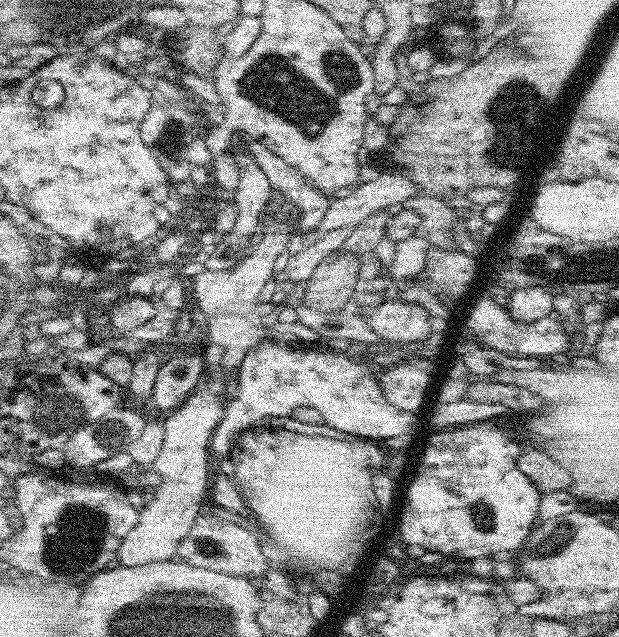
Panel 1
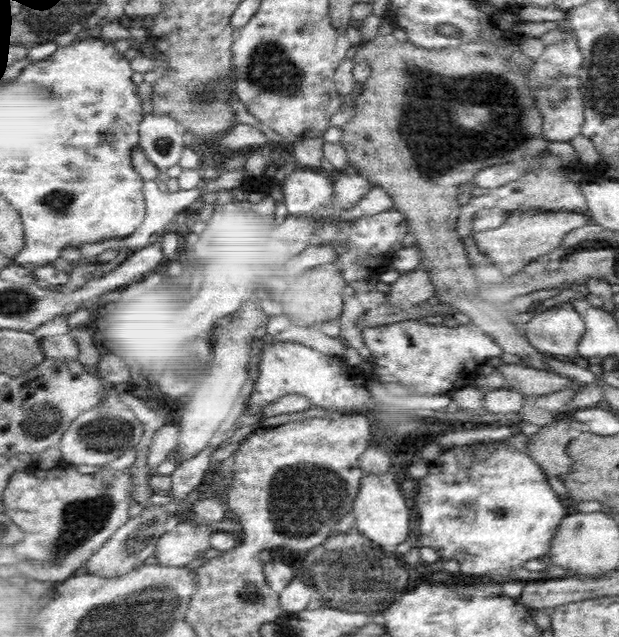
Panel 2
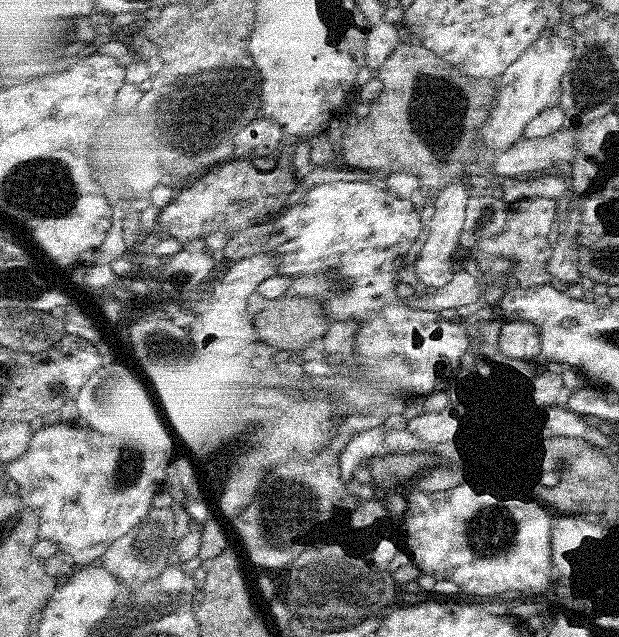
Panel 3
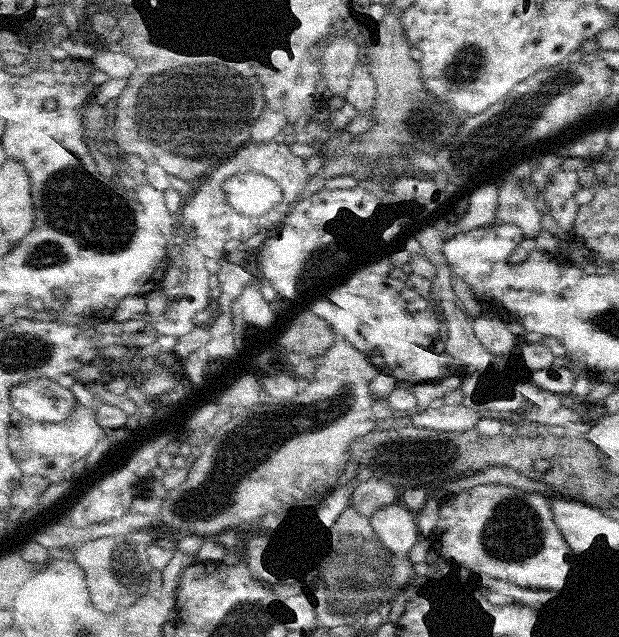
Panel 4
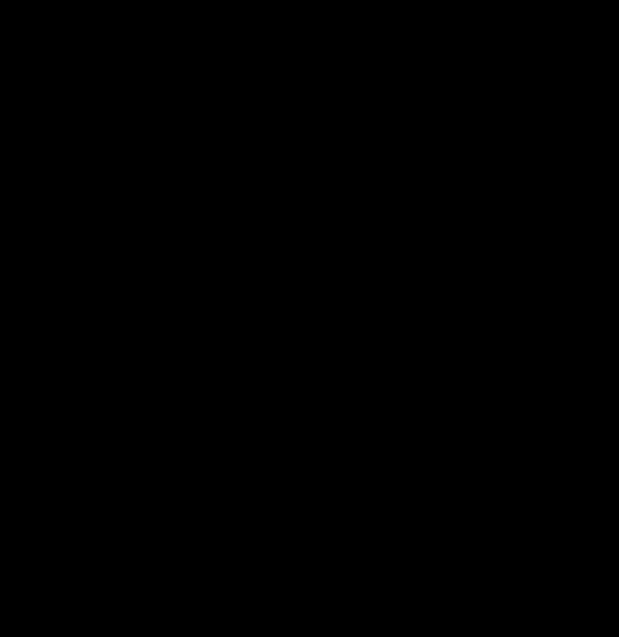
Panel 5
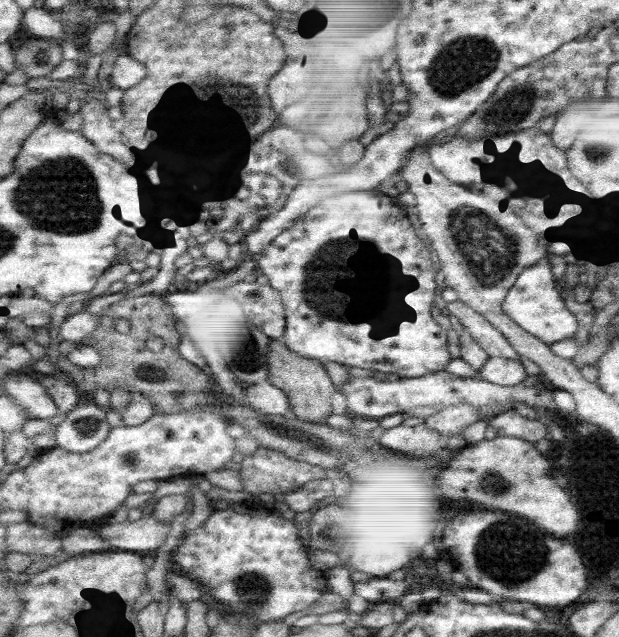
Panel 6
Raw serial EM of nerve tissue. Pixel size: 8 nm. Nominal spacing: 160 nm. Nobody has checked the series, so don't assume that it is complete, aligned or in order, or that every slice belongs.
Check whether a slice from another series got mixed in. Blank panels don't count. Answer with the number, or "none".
none

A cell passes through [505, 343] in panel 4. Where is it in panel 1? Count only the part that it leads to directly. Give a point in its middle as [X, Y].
[530, 305]

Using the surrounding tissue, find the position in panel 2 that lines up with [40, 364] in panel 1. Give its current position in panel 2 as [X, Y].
[42, 367]

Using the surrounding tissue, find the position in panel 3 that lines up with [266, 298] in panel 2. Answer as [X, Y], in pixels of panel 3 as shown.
[245, 306]

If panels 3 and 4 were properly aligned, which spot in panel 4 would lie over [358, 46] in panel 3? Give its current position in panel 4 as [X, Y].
[341, 51]

